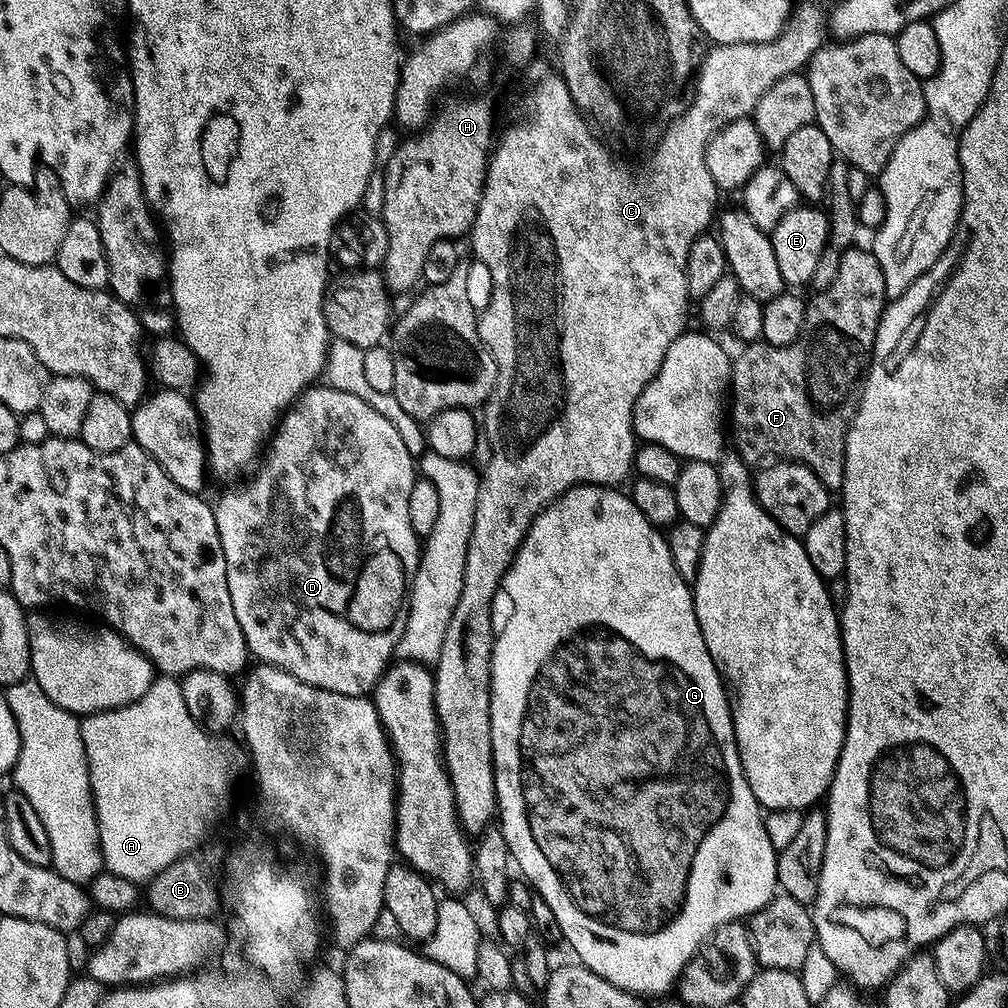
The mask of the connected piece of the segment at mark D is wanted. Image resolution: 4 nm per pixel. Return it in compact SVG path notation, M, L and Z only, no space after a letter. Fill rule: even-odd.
M309 386L299 400L281 415L280 423L276 425L275 433L263 453L262 463L255 472L256 477L249 484L230 489L214 504L222 554L226 558L230 602L234 602L234 618L238 618L238 626L242 626L249 653L257 661L286 670L294 674L294 678L315 688L347 696L368 696L396 656L396 647L406 630L412 579L420 564L422 544L410 526L410 490L418 478L417 461L406 450L398 431L382 414L374 410L374 406L345 390Z

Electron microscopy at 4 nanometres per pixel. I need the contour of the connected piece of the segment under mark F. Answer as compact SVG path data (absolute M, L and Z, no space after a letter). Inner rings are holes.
M853 246L843 249L838 262L838 275L834 277L834 282L826 286L826 290L816 292L813 300L809 299L806 304L806 318L802 326L802 334L790 346L774 346L763 342L748 342L743 345L740 353L735 353L732 360L732 379L730 381L730 432L736 435L734 450L744 459L749 466L756 466L761 463L760 456L767 452L777 452L777 457L788 462L805 464L818 479L822 481L825 488L829 490L840 490L844 486L844 475L846 474L846 437L848 428L852 425L852 420L856 416L856 407L860 405L860 393L862 391L862 381L865 379L868 366L872 362L872 348L876 344L876 331L880 325L880 319L886 307L888 295L886 294L886 282L882 278L882 266L878 266L878 258L867 247Z

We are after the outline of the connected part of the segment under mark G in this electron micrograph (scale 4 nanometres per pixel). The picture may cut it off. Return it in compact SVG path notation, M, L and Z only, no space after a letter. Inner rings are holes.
M581 484L579 488L571 488L570 491L559 496L553 504L549 504L538 518L530 526L522 546L512 558L512 565L508 573L504 575L503 591L508 591L512 599L512 613L504 624L504 629L499 629L492 646L492 677L490 678L490 730L492 731L492 765L496 775L496 802L498 805L498 827L503 832L511 859L520 867L519 875L534 889L535 895L540 896L554 910L554 918L560 927L560 935L570 947L576 951L575 959L590 969L594 974L606 978L614 986L618 986L627 992L635 992L641 998L648 996L660 996L663 992L671 993L680 972L690 962L690 958L700 951L700 945L707 941L718 926L743 921L751 917L762 906L766 906L777 895L776 882L776 858L777 852L774 846L770 846L770 838L766 838L766 826L764 825L765 813L760 803L754 798L750 786L746 782L746 774L742 770L742 762L736 745L736 735L732 725L732 710L730 696L726 691L726 685L720 678L720 671L716 669L714 658L710 658L710 650L706 650L706 642L702 638L702 630L698 626L696 611L692 605L692 588L689 581L684 580L674 570L674 562L670 558L668 541L662 535L661 529L651 524L634 506L631 495L624 496L612 486L599 484Z

